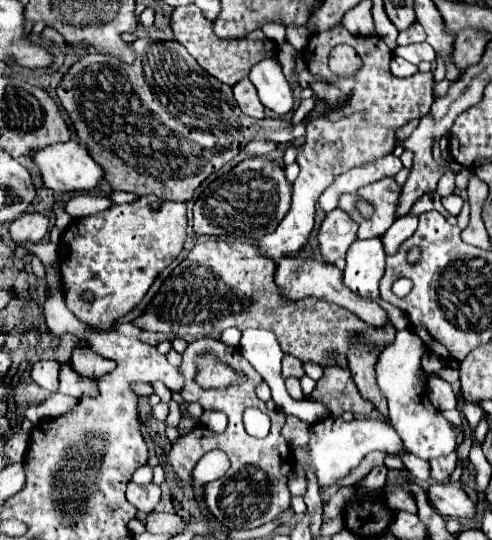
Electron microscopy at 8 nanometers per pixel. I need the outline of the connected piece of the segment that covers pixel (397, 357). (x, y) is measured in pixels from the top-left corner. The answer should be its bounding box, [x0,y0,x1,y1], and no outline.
[375,331,457,461]

